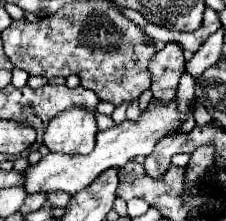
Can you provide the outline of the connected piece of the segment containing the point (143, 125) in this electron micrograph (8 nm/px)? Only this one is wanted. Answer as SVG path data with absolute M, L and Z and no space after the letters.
M176 98L172 102L150 102L148 108L136 118L136 120L124 120L122 124L116 124L108 130L100 130L96 134L96 148L88 156L66 156L66 154L48 154L38 164L24 170L24 192L28 196L32 194L46 194L46 192L68 192L76 194L78 190L92 184L104 170L112 166L124 166L126 160L132 160L134 156L148 156L154 150L154 144L170 134L180 122L186 122L186 118L194 112L196 100L190 102L190 112L180 112Z

